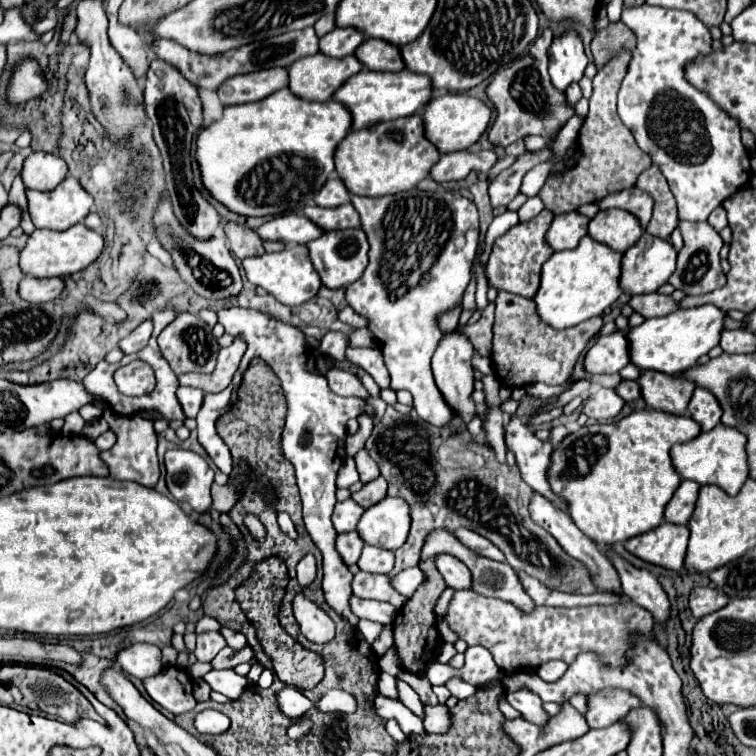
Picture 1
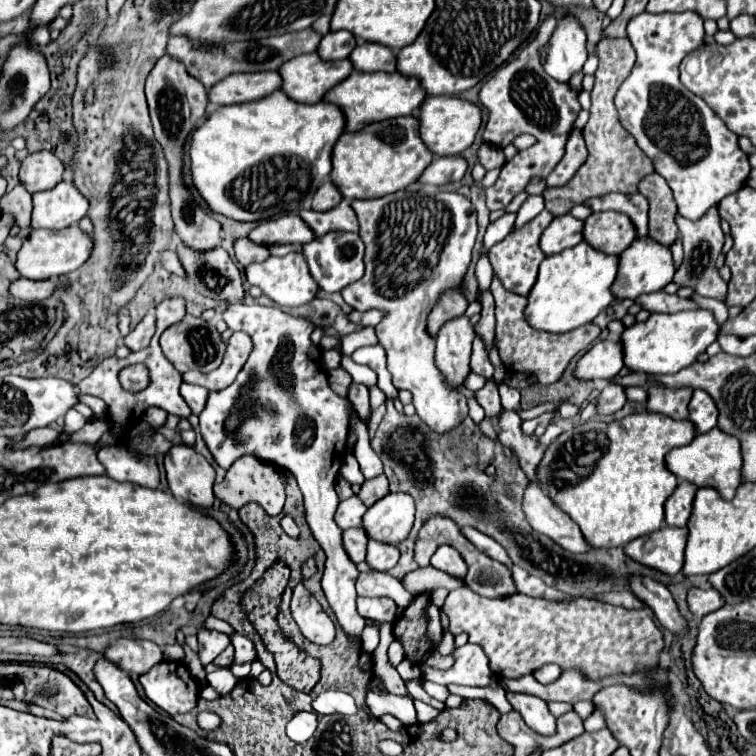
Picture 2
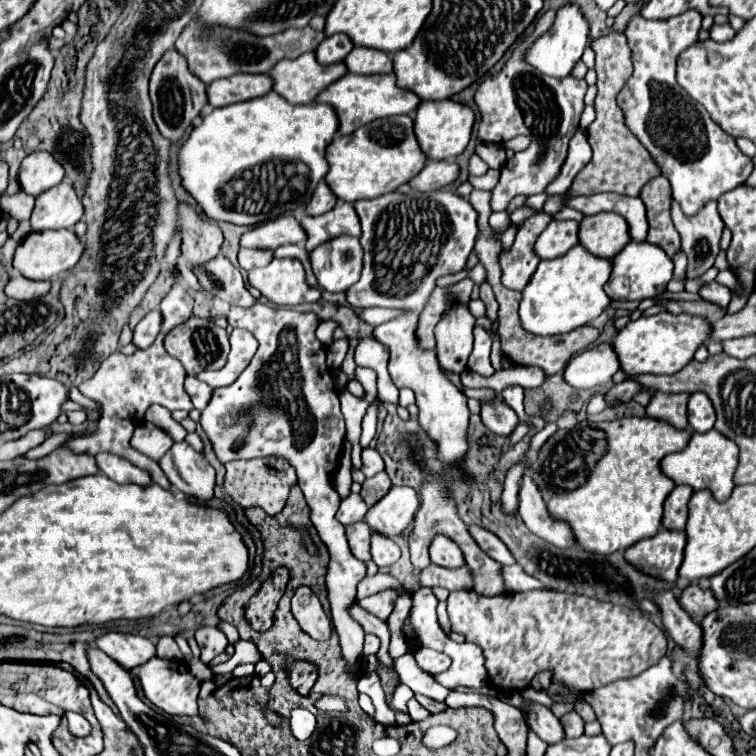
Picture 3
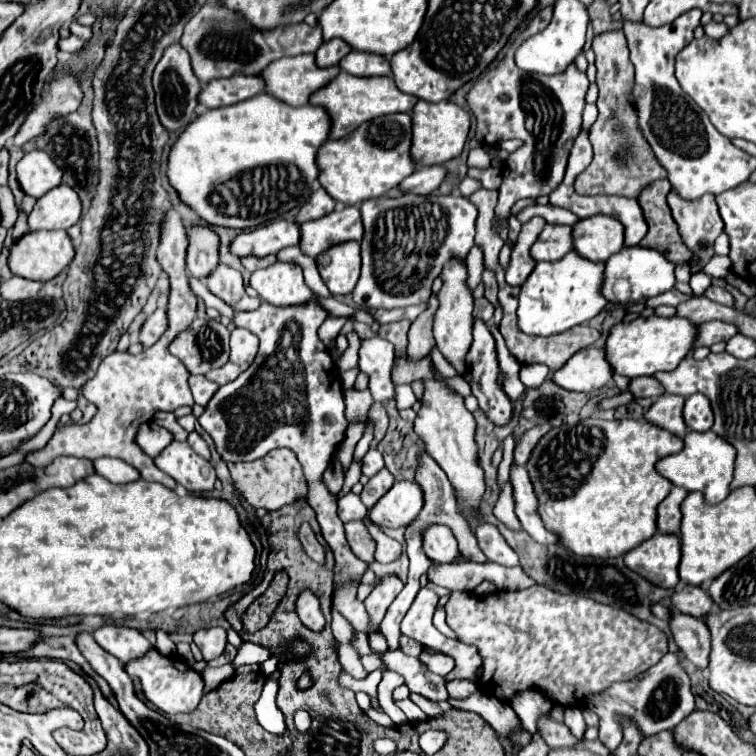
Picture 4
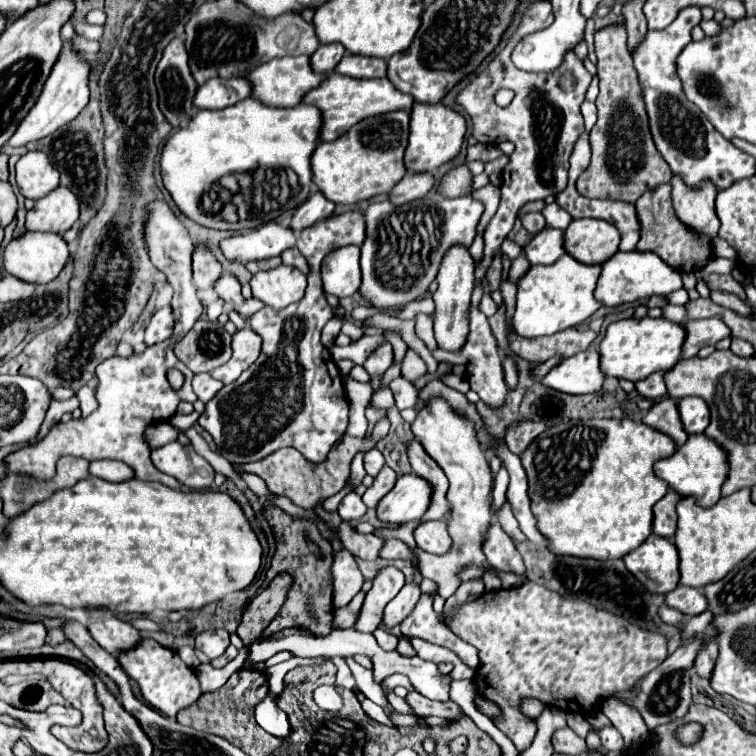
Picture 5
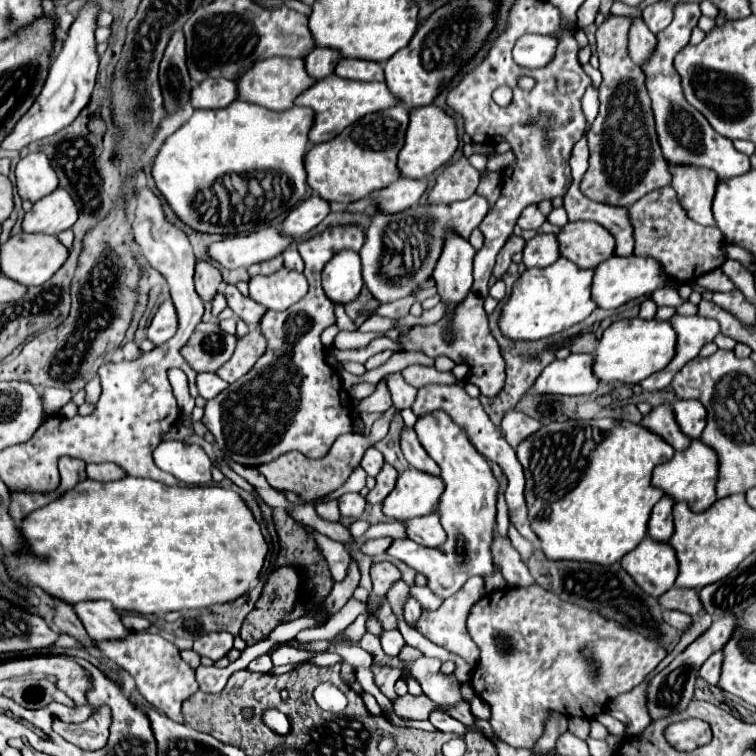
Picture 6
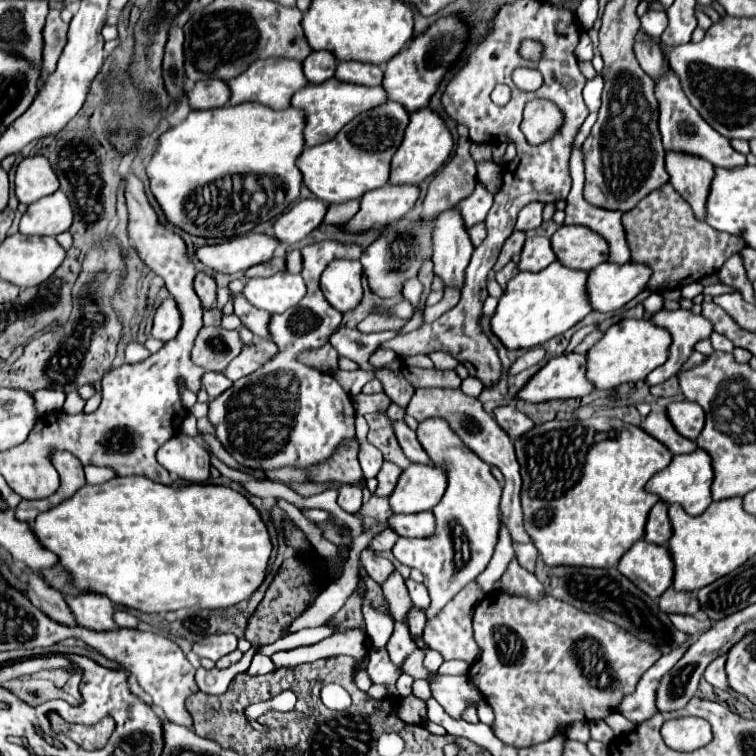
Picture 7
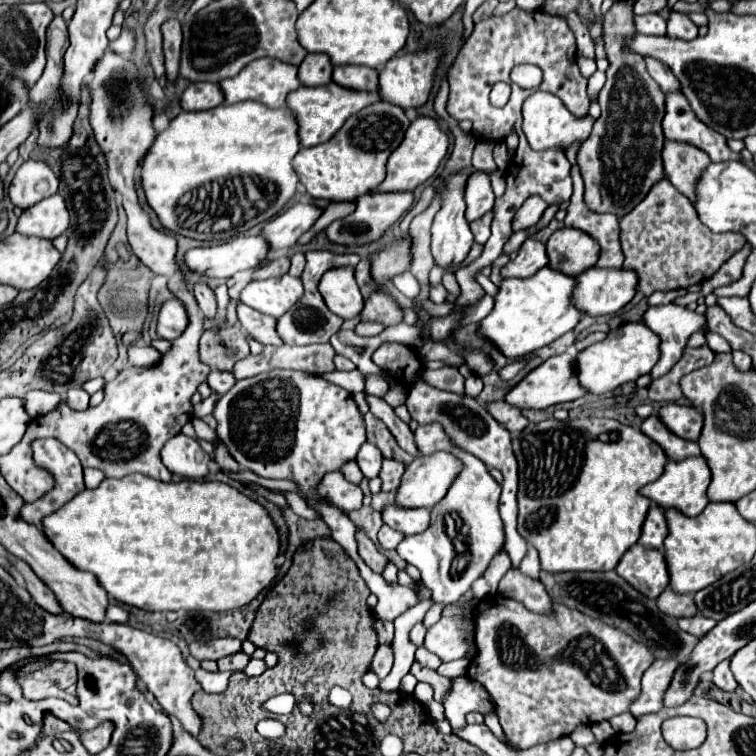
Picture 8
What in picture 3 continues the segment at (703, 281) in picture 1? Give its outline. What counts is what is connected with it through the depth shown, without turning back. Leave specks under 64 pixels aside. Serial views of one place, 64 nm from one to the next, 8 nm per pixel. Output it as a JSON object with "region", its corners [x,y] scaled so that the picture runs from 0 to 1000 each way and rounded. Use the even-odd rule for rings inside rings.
{"region":[[[889,267],[889,291],[899,307],[902,331],[910,339],[907,368],[923,368],[944,352],[952,333],[958,294],[950,286],[947,267],[937,267],[921,286],[905,286],[899,272]],[[947,370],[944,373],[937,373],[937,376],[929,376],[926,384],[923,384],[923,389],[929,394],[934,394],[937,399],[944,399],[944,402],[950,402],[955,407],[960,407],[963,399],[966,399],[966,394],[968,394],[968,386],[960,378],[950,376]]]}

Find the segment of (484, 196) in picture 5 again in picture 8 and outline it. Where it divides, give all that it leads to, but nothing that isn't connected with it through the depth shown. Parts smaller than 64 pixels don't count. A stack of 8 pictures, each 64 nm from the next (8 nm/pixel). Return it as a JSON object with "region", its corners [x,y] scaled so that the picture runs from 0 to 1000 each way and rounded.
{"region":[[[632,188],[630,190],[627,209],[624,209],[624,220],[632,228],[640,228],[640,230],[656,228],[656,217],[651,212],[651,196],[653,196],[653,188]]]}

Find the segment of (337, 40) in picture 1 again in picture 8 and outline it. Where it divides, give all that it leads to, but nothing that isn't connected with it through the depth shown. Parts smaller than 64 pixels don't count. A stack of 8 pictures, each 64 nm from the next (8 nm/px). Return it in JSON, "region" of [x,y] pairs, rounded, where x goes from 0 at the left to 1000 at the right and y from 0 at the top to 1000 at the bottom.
{"region":[[[407,71],[394,93],[394,103],[402,114],[426,114],[439,106],[439,82],[431,71]]]}

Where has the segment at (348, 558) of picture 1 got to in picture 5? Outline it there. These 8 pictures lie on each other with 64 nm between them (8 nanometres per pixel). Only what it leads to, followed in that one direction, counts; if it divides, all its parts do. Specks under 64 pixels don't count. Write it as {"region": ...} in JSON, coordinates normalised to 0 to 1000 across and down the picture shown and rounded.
{"region":[[[452,690],[447,698],[447,712],[452,714],[455,725],[471,738],[479,741],[497,741],[500,730],[505,725],[505,714],[495,706],[476,706],[466,693]]]}

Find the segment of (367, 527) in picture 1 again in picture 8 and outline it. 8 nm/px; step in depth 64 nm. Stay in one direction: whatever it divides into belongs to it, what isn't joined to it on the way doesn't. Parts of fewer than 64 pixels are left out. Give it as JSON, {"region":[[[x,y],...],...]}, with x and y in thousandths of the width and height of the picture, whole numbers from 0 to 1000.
{"region":[[[593,598],[553,603],[537,616],[521,664],[532,672],[571,672],[590,656],[608,622],[611,611]]]}

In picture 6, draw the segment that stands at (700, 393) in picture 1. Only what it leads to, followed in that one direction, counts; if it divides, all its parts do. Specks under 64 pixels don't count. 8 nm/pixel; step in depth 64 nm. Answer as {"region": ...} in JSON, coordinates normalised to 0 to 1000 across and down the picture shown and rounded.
{"region":[[[894,529],[889,540],[899,569],[913,579],[923,579],[934,563],[934,540],[923,529]]]}

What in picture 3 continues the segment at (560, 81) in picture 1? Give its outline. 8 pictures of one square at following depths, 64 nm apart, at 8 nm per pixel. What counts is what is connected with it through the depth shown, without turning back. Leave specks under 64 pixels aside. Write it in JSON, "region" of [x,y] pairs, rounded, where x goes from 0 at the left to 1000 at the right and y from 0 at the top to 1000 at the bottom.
{"region":[[[749,5],[746,11],[738,13],[733,34],[720,48],[714,48],[706,56],[706,61],[696,69],[696,82],[704,85],[706,90],[712,90],[717,98],[725,98],[733,103],[746,103],[757,95],[762,82],[770,77],[775,56],[778,56],[778,29],[772,26],[765,8]]]}

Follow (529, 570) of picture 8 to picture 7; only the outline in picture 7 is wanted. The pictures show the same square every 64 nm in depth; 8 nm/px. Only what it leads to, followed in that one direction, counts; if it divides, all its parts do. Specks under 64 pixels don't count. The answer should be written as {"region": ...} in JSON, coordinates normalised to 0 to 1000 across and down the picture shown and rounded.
{"region":[[[680,717],[677,722],[680,722],[680,728],[683,728],[685,743],[688,743],[696,754],[706,757],[706,746],[709,746],[709,738],[712,738],[709,722],[706,722],[706,720],[683,720],[683,717]]]}

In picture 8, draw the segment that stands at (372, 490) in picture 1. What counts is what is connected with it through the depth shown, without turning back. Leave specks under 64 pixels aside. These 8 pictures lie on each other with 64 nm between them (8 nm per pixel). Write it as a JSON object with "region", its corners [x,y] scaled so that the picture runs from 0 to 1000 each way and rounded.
{"region":[[[508,608],[505,622],[503,622],[503,635],[505,635],[505,651],[521,651],[529,640],[529,632],[534,627],[534,614],[524,608]]]}

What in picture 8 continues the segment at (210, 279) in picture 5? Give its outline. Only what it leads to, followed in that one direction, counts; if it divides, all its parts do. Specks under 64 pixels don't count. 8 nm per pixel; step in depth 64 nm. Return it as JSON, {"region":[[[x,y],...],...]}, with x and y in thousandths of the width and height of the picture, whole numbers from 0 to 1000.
{"region":[[[265,370],[262,376],[257,376],[257,392],[262,397],[267,415],[275,421],[283,421],[286,418],[286,392],[283,392],[283,384],[272,376],[272,370]]]}

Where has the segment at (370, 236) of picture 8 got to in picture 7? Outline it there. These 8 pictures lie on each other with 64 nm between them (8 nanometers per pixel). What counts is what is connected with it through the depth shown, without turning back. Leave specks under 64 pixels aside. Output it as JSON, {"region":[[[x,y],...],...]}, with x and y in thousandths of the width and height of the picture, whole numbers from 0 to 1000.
{"region":[[[511,243],[479,259],[476,280],[458,294],[463,310],[476,310],[495,299],[519,296],[532,288],[553,265],[556,249],[548,243]]]}

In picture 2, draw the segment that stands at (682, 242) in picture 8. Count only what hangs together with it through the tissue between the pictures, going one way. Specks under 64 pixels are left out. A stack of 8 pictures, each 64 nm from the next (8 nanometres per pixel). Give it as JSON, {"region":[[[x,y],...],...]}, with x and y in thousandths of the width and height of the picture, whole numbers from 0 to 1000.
{"region":[[[862,228],[852,233],[844,251],[860,265],[860,307],[857,310],[873,323],[889,325],[889,320],[897,312],[897,302],[892,294],[894,267],[881,238],[873,230]]]}

